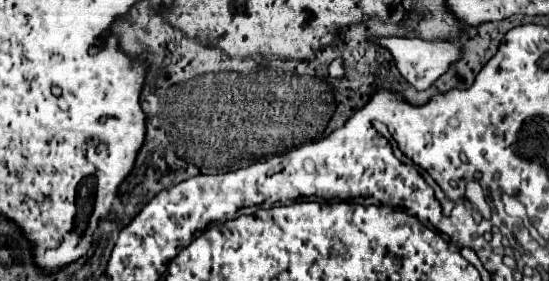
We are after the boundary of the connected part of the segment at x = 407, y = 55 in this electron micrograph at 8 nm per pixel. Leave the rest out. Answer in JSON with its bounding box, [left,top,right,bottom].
[374,39,460,91]

